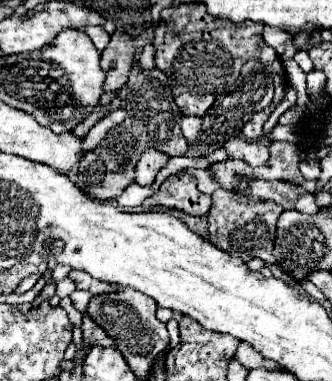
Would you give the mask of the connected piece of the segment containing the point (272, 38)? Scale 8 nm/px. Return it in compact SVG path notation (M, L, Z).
M266 26L264 28L264 42L268 46L272 46L282 60L294 58L294 54L300 50L294 44L294 34L292 32L280 30L280 28L272 28L272 26Z

